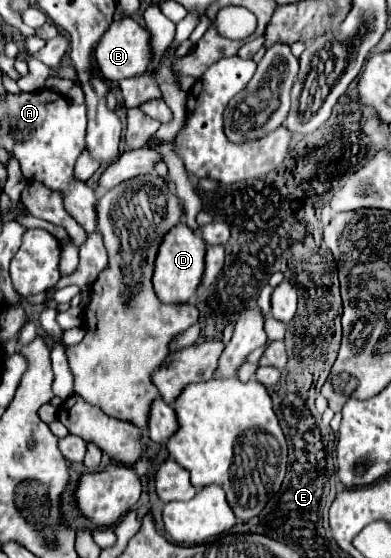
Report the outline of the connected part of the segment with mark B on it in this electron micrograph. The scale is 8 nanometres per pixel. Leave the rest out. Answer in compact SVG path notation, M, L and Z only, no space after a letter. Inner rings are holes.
M124 17L122 21L112 21L108 31L102 35L98 47L94 49L94 59L96 59L98 73L112 83L118 83L120 79L126 79L126 77L142 75L148 69L148 65L152 63L150 31L142 25L138 25L130 17Z

